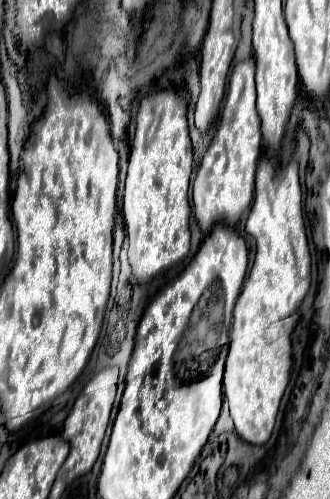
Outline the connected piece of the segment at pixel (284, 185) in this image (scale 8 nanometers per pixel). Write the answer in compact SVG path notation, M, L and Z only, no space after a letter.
M260 159L256 171L256 197L246 221L246 231L256 239L256 259L234 307L224 395L234 421L246 423L246 439L250 439L252 445L264 445L272 435L280 401L292 377L294 357L290 335L298 325L298 319L292 319L292 315L298 311L310 289L312 259L304 227L296 161L290 161L280 175L276 175L274 161Z

